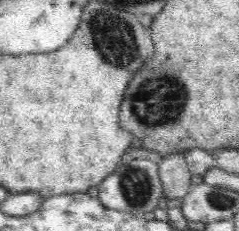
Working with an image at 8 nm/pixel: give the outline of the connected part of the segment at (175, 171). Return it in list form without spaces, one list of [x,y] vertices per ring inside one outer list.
[[[172,154],[159,158],[159,178],[163,187],[163,195],[169,202],[178,203],[188,195],[192,185],[190,171],[185,157],[182,154]]]

